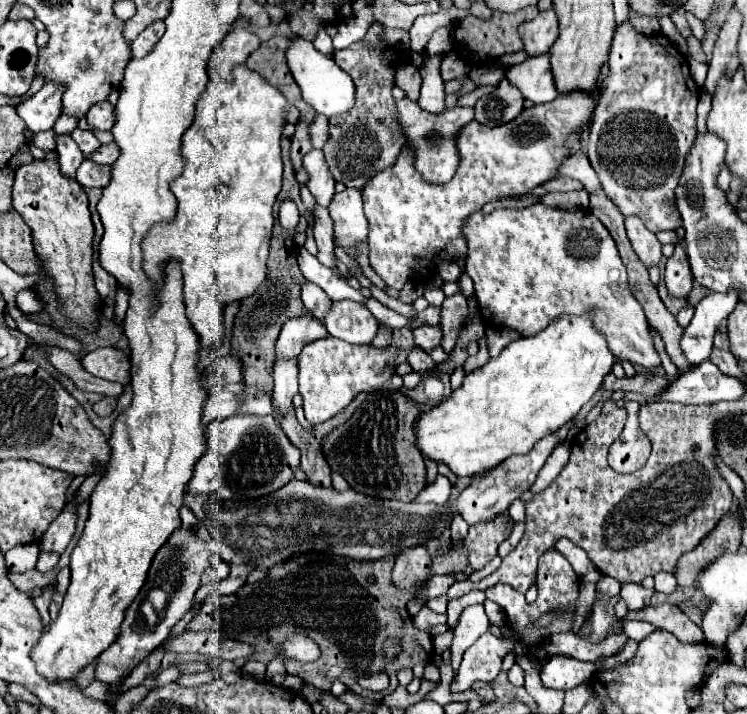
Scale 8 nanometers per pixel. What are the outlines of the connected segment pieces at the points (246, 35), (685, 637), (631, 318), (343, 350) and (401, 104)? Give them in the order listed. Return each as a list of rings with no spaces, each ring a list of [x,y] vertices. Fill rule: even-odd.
[[[234,28],[224,36],[208,58],[208,68],[216,70],[222,80],[232,80],[232,68],[244,64],[246,58],[260,46],[256,34],[242,28]]]
[[[658,604],[658,608],[646,606],[646,608],[636,612],[629,611],[609,631],[608,635],[623,633],[623,621],[625,619],[652,622],[654,626],[672,632],[680,642],[686,642],[686,644],[702,644],[704,642],[702,630],[686,616],[686,612],[682,612],[678,606],[672,606],[672,604]]]
[[[534,204],[522,210],[494,210],[490,214],[472,212],[462,224],[462,234],[468,242],[464,272],[476,284],[476,298],[484,318],[496,318],[500,320],[496,322],[500,326],[518,330],[522,336],[534,336],[564,314],[580,316],[592,312],[596,332],[606,336],[608,348],[616,358],[640,364],[646,370],[660,366],[660,356],[654,350],[648,320],[628,288],[626,268],[616,244],[604,224],[600,224],[590,210],[560,210]]]
[[[332,336],[314,340],[304,346],[298,356],[300,368],[300,396],[304,398],[304,412],[310,424],[320,424],[330,420],[334,414],[344,410],[360,392],[372,392],[374,388],[384,388],[392,374],[396,372],[398,348],[374,348],[372,344],[348,344]]]
[[[404,98],[396,102],[398,106],[398,120],[404,128],[406,138],[414,144],[416,148],[416,170],[424,174],[424,178],[428,182],[434,184],[446,184],[454,172],[456,172],[456,164],[458,164],[458,156],[456,156],[456,144],[454,144],[454,134],[468,122],[474,120],[474,108],[462,108],[456,106],[452,110],[444,110],[442,114],[434,116],[426,110],[420,108],[420,104]]]

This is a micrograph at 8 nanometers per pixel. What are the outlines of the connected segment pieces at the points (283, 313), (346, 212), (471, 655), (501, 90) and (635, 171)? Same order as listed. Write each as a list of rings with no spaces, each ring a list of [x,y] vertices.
[[[278,220],[274,224],[272,242],[270,242],[270,256],[268,256],[268,274],[264,284],[254,292],[254,296],[242,300],[238,318],[234,322],[234,344],[232,354],[242,356],[244,360],[244,382],[262,388],[272,398],[272,364],[274,364],[274,344],[278,340],[278,332],[284,320],[292,316],[306,314],[306,308],[300,300],[300,288],[306,282],[298,262],[298,246],[292,240],[292,232],[284,230]]]
[[[346,188],[344,192],[336,192],[330,206],[330,216],[334,220],[334,236],[336,240],[342,244],[342,248],[348,252],[348,256],[358,256],[356,252],[356,244],[366,240],[368,238],[368,220],[364,216],[364,210],[362,210],[362,196],[360,196],[360,190],[356,188]]]
[[[488,630],[464,652],[462,664],[450,684],[450,690],[464,692],[472,686],[474,680],[492,682],[500,672],[504,656],[510,652],[514,652],[514,640],[500,640],[494,632]]]
[[[502,80],[500,86],[476,102],[476,120],[488,128],[514,120],[524,110],[524,98],[516,86]]]
[[[624,20],[614,34],[614,42],[612,42],[612,50],[610,50],[610,62],[608,62],[608,72],[602,76],[600,80],[600,96],[592,114],[592,126],[590,126],[590,134],[588,134],[588,144],[586,144],[586,154],[588,160],[592,164],[592,168],[596,170],[600,182],[602,182],[602,190],[604,194],[618,206],[618,210],[622,212],[622,216],[638,216],[642,218],[642,222],[646,224],[646,228],[650,232],[660,232],[660,230],[678,230],[680,228],[680,216],[676,216],[676,202],[672,200],[672,192],[678,184],[680,172],[684,170],[684,158],[688,148],[692,148],[692,140],[696,138],[696,104],[698,104],[698,94],[700,88],[696,86],[696,82],[692,80],[690,72],[688,72],[688,64],[686,58],[682,56],[682,52],[670,44],[668,40],[654,40],[652,36],[644,36],[640,32],[634,30],[634,26],[630,24],[630,20]]]

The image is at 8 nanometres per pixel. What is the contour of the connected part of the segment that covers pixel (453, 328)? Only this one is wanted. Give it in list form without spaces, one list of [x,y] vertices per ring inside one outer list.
[[[458,292],[456,296],[444,300],[444,304],[442,304],[442,322],[440,324],[442,324],[442,332],[444,332],[442,348],[446,352],[454,350],[458,334],[460,334],[460,328],[462,328],[462,324],[468,318],[474,318],[474,316],[470,314],[468,302],[466,302],[466,298],[464,298],[462,292]]]

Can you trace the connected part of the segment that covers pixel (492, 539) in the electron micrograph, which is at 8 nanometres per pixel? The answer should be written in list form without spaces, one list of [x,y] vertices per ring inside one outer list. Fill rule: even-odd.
[[[508,512],[502,516],[496,516],[494,522],[490,524],[474,524],[468,530],[468,536],[462,544],[470,552],[470,566],[475,570],[485,567],[498,553],[498,544],[510,536],[512,532],[512,518]]]

